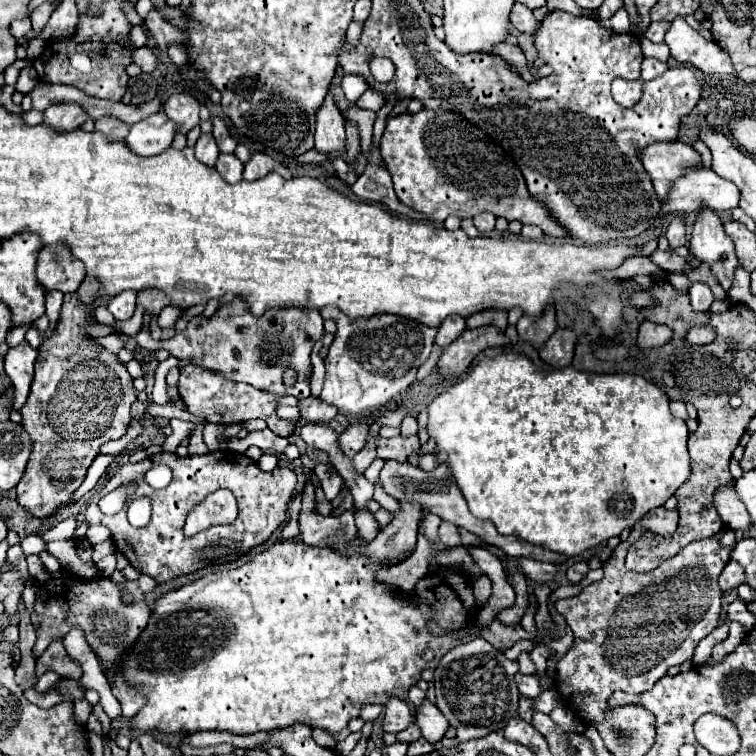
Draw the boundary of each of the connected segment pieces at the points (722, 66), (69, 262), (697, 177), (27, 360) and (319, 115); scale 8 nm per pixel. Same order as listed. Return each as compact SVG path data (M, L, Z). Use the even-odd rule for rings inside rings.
M676 17L670 31L666 33L666 45L670 47L672 59L684 65L700 69L704 75L734 73L732 59L716 43L706 41L696 29L692 29L684 17Z
M64 243L46 245L38 255L36 275L46 291L58 289L62 293L74 293L84 281L84 265L72 257Z
M712 169L690 171L686 175L678 177L672 183L672 187L668 189L668 197L662 203L660 217L670 215L670 213L692 213L692 211L698 211L702 205L708 205L714 211L726 211L726 209L738 207L738 199L740 199L740 191L736 189L736 185L732 181L718 177L716 173L712 173Z
M26 341L20 343L18 347L12 347L6 357L4 357L4 371L12 379L14 389L16 389L16 399L14 399L14 409L22 409L28 393L30 393L30 383L34 377L34 363L36 363L38 351L32 349Z
M328 93L316 111L316 149L320 153L344 151L344 123L334 95Z

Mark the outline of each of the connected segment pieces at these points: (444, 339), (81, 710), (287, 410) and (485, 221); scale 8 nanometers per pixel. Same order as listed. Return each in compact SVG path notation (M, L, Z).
M448 317L442 321L442 325L438 327L438 335L436 335L436 343L440 347L448 347L456 337L462 335L466 323L464 323L464 317Z
M86 699L74 701L74 717L76 717L76 721L78 721L80 725L86 723L86 719L90 717L90 713L92 713L92 705L90 705Z
M277 406L277 413L279 417L288 421L296 421L297 426L300 423L300 415L298 406Z
M478 213L478 215L474 217L474 225L476 225L476 229L478 229L480 233L492 231L492 229L494 229L494 221L496 221L496 217L494 217L492 213Z

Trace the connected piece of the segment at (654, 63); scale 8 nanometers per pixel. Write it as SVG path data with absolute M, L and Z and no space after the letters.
M644 59L642 63L642 81L648 81L648 79L656 79L658 75L662 75L664 71L668 69L666 63L658 61L658 59Z

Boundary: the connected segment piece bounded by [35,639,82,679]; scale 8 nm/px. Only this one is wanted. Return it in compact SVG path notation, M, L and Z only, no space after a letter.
M62 639L52 641L35 663L36 677L38 678L48 670L52 670L62 677L72 677L72 679L78 679L82 675L82 669L70 661Z

